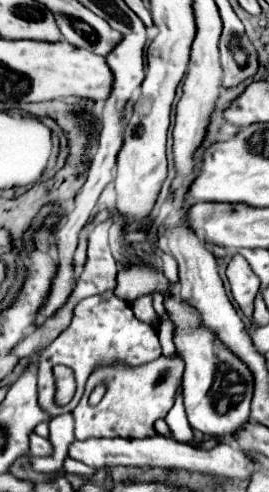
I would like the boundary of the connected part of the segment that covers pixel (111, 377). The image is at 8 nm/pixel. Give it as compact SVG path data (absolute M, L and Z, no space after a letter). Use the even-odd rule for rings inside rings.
M181 356L175 358L157 358L153 362L141 364L141 366L129 366L129 364L111 364L111 366L99 366L85 384L85 394L79 402L79 406L73 410L75 418L75 438L87 440L87 438L149 438L157 436L155 422L159 418L165 418L167 412L173 408L175 402L175 390L183 378L183 360ZM105 378L107 392L103 400L97 406L91 406L87 402L91 390L95 384L99 384Z

